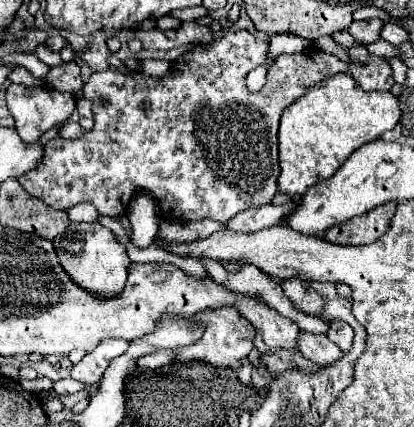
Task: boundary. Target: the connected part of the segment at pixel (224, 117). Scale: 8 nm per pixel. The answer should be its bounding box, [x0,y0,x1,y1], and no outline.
[19,30,395,222]

